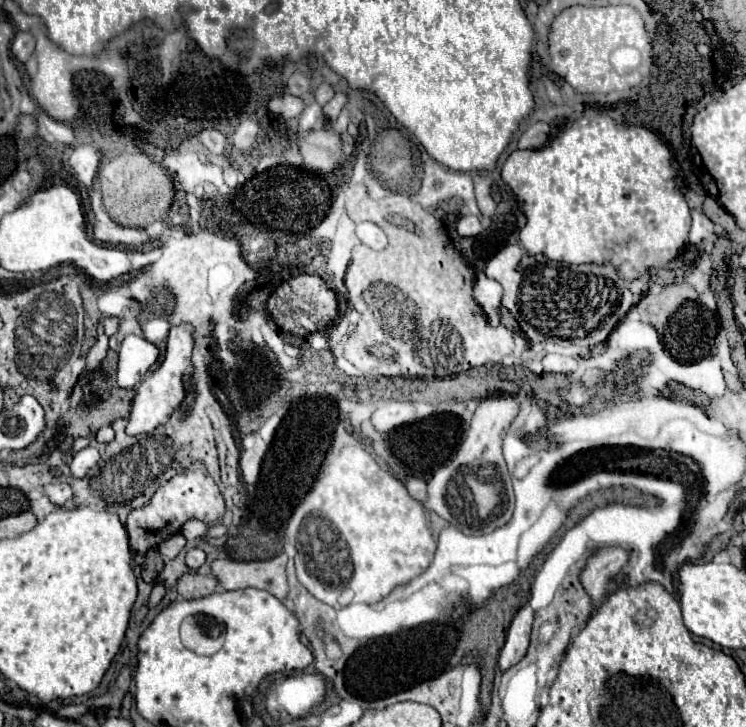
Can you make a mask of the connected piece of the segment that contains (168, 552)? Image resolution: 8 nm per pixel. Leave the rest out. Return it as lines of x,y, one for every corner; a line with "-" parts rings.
174,534
172,538
166,538
166,540
158,546
158,550
160,550
160,554
162,554
164,560
174,560
174,558
180,554
180,550
184,548
184,544
186,544
184,534

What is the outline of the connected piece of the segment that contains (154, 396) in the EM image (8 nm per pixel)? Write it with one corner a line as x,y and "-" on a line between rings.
178,324
170,328
168,334
168,348
166,348
166,356
164,362
160,364
160,368
146,378
140,388
136,390
136,398
134,398
134,406
128,418
128,426
126,426
126,434
128,436
138,436
138,434
150,434
154,432
158,426
166,424
172,416
172,412
180,406
180,402
184,400
184,372
190,366
190,356
192,356
192,348
194,348
194,326
192,324

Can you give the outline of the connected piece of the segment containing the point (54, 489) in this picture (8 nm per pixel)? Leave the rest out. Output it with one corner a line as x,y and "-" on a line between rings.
50,484
46,486
46,494
50,496
52,502
56,502
58,506
64,506
68,500
72,500
74,490
68,484

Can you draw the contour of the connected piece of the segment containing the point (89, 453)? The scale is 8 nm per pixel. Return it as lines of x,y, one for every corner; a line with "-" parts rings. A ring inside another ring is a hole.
88,446
88,448
80,450
80,452
74,456
72,464
70,464
72,476
74,476
74,478
84,478
84,476
88,474
88,470
98,464
98,460
100,460
100,454
98,454
96,448

